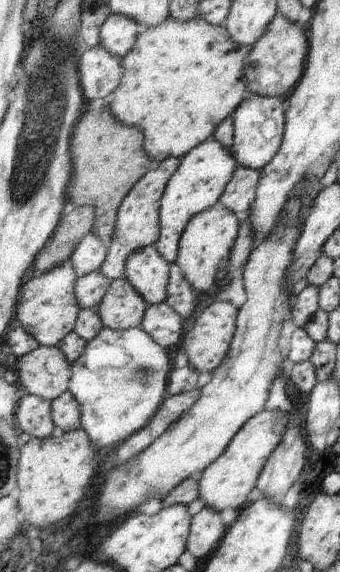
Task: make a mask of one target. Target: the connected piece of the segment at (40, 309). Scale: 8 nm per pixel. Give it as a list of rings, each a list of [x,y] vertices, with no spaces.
[[[70,259],[57,264],[52,271],[42,272],[40,276],[30,279],[23,284],[22,300],[19,300],[16,317],[20,326],[41,345],[61,348],[72,363],[84,354],[87,347],[87,340],[75,331],[82,309],[76,291],[78,277],[73,260]]]

